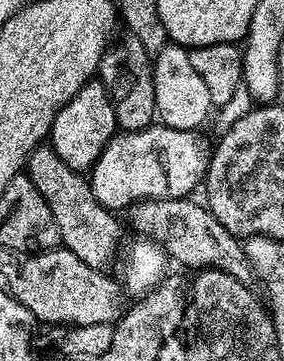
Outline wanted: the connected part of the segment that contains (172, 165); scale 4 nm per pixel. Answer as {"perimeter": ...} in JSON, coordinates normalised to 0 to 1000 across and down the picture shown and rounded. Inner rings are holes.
{"perimeter":[[[553,338],[489,366],[426,366],[401,377],[398,391],[370,407],[363,427],[320,468],[320,518],[327,543],[366,576],[387,582],[451,579],[458,565],[479,565],[489,554],[518,554],[556,540],[553,496],[581,518],[577,540],[599,554],[634,554],[683,540],[680,529],[711,518],[715,501],[736,471],[739,402],[722,402],[722,388],[690,363],[616,360],[585,355],[577,343]]]}

